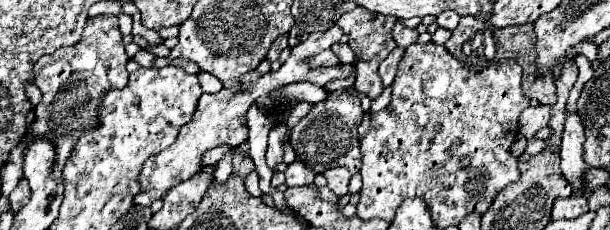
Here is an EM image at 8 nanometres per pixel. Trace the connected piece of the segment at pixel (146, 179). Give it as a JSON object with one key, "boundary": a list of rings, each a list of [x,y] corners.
{"boundary":[[[338,25],[330,27],[328,31],[324,33],[310,33],[308,39],[296,47],[292,47],[290,51],[290,57],[282,63],[282,67],[274,73],[266,73],[262,75],[258,81],[254,83],[248,83],[248,85],[242,85],[242,87],[232,87],[232,89],[222,89],[214,95],[208,95],[204,93],[196,105],[196,111],[192,115],[192,121],[188,121],[186,125],[180,127],[178,131],[178,137],[176,141],[166,147],[164,151],[160,151],[158,155],[150,157],[140,175],[138,175],[138,183],[140,183],[140,193],[134,197],[136,203],[142,203],[142,205],[152,205],[152,201],[160,199],[170,187],[190,179],[190,175],[194,175],[198,169],[200,169],[200,163],[202,163],[202,157],[206,151],[210,151],[212,147],[218,147],[222,143],[230,143],[232,147],[240,145],[246,137],[248,137],[248,127],[246,127],[246,111],[248,107],[262,95],[282,87],[282,85],[288,85],[288,83],[296,83],[296,81],[310,81],[314,85],[328,85],[332,83],[334,79],[348,79],[348,77],[356,77],[356,67],[354,65],[338,65],[338,67],[320,67],[320,69],[310,69],[306,67],[306,59],[318,51],[324,51],[324,49],[330,49],[334,43],[340,41],[342,37],[342,29]]]}

